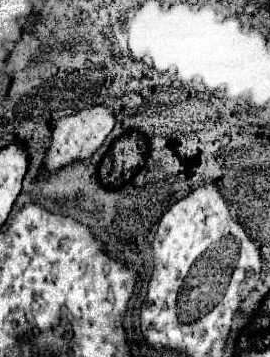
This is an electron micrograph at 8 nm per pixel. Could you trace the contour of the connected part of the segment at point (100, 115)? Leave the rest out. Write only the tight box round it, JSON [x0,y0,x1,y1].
[45,104,115,172]

